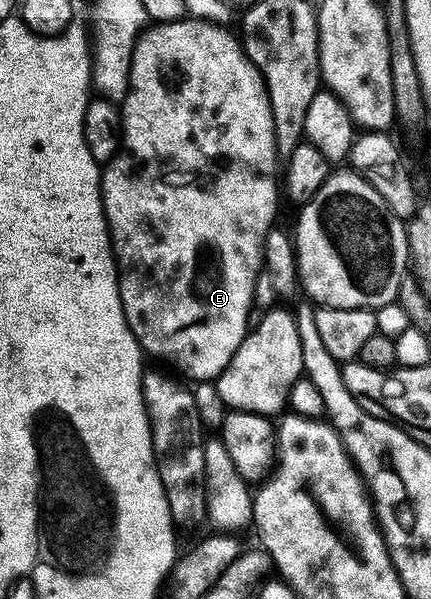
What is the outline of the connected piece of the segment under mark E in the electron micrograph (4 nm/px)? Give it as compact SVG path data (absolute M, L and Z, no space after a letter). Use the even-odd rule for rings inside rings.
M184 17L172 23L156 23L148 26L139 35L135 42L135 48L132 51L130 88L121 102L121 146L101 171L103 212L107 218L107 230L111 233L111 250L115 252L115 262L118 264L119 296L121 297L121 305L125 313L125 321L129 325L131 334L135 336L135 340L138 341L139 346L143 348L148 356L156 355L157 358L164 359L167 363L172 363L177 370L184 371L191 378L191 381L214 381L218 379L219 375L229 365L233 353L237 353L241 341L247 335L247 319L253 315L255 283L259 280L261 268L264 266L264 243L268 232L272 230L273 224L271 222L275 219L275 210L279 207L279 201L281 202L280 188L278 186L275 188L275 159L277 159L277 152L274 137L273 109L270 107L270 97L267 96L266 81L263 80L261 72L255 67L250 57L246 55L242 42L238 38L234 39L226 31L227 29L226 26L211 22L208 19Z

